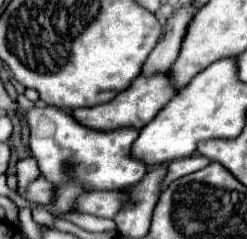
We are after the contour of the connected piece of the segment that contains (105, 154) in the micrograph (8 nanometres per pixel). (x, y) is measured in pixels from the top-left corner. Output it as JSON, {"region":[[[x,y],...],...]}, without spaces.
{"region":[[[34,106],[26,112],[26,120],[30,126],[30,150],[38,162],[40,174],[54,186],[52,206],[58,218],[74,212],[78,194],[92,190],[126,190],[146,176],[146,166],[130,162],[130,146],[134,138],[138,138],[138,130],[94,132],[74,122],[68,112],[52,106]]]}

